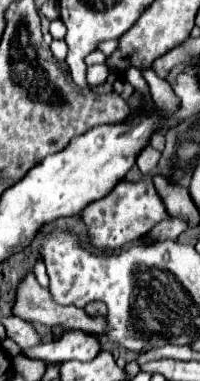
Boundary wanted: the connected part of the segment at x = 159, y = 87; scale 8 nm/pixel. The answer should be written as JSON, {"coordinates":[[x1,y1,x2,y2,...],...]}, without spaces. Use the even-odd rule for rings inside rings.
{"coordinates":[[144,69,144,71,142,71,142,77,146,79,146,83,148,83,148,87,150,87,152,101,154,101,158,107,166,109,168,113,172,113,172,111,178,109,178,99,176,99,176,95,174,95,172,87,170,87,166,81,162,81,152,69]]}

